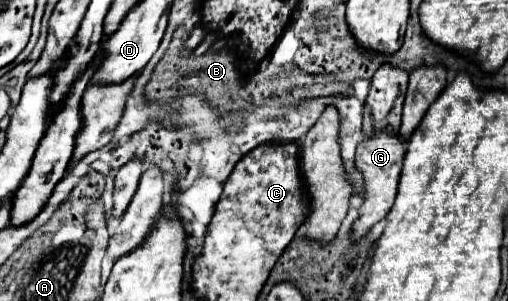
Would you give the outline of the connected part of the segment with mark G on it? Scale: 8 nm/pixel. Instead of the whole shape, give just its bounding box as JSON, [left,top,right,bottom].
[352,134,406,242]

